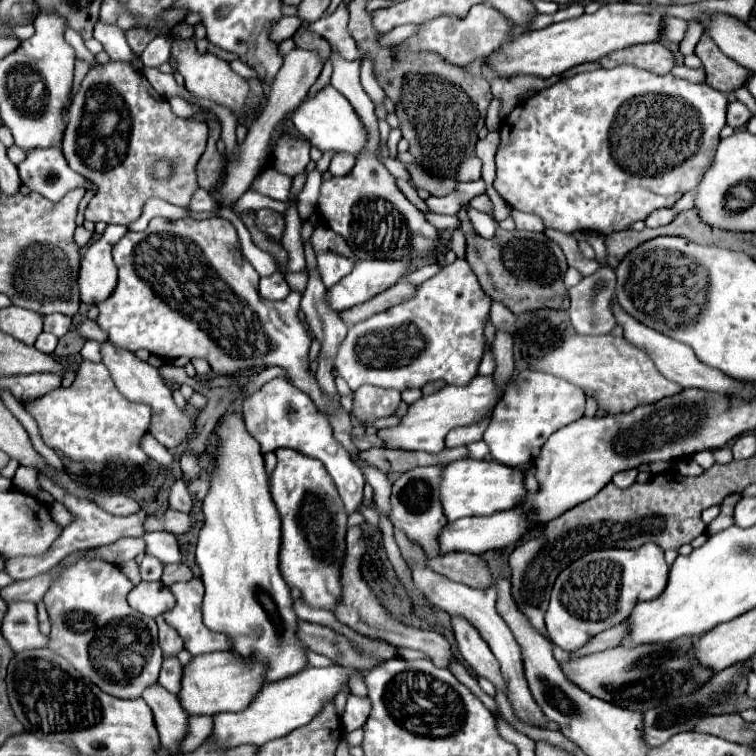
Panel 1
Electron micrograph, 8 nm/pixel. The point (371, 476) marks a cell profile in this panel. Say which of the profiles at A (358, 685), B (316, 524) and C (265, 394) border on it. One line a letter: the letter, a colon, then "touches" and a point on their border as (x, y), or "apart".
A: apart
B: apart
C: touches (363, 474)

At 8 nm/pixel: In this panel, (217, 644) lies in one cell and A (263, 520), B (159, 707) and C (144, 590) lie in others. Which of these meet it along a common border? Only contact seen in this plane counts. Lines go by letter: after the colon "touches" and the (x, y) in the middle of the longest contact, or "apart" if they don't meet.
A: touches (202, 619)
B: apart
C: touches (174, 598)

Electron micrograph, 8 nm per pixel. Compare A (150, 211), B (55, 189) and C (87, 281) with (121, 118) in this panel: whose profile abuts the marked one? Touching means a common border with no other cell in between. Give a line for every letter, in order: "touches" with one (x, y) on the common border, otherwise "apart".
A: touches (160, 198)
B: touches (70, 166)
C: touches (117, 224)

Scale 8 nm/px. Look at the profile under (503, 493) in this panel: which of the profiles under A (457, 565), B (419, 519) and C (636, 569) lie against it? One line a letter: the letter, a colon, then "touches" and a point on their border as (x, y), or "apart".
A: apart
B: touches (439, 496)
C: apart

